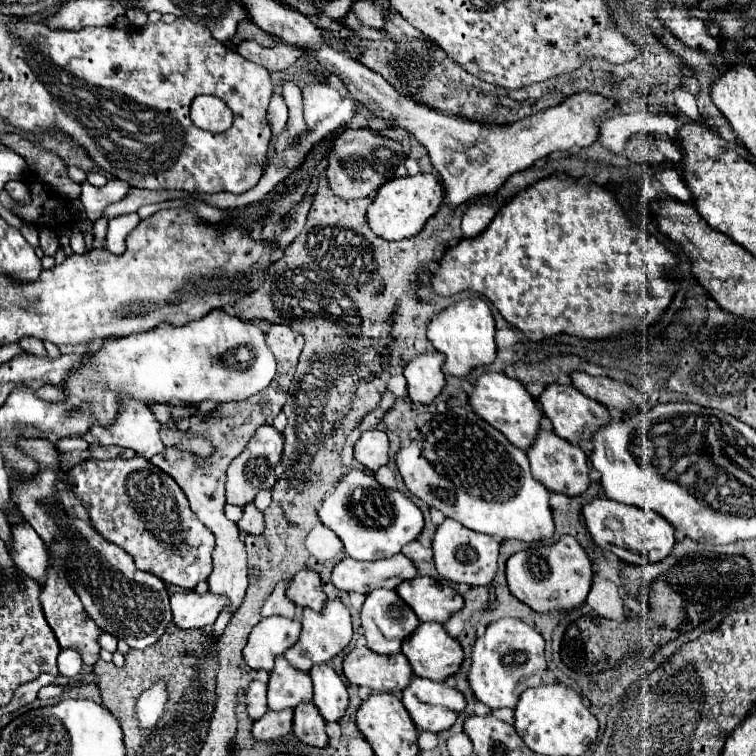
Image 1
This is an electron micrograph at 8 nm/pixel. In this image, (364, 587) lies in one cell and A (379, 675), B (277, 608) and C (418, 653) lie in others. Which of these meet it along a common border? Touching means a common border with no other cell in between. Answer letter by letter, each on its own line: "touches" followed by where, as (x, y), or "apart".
A: apart
B: apart
C: apart

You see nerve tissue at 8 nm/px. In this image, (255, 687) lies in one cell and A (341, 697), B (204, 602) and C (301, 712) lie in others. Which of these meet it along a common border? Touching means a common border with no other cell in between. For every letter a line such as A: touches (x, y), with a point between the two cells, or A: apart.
A: apart
B: apart
C: apart

